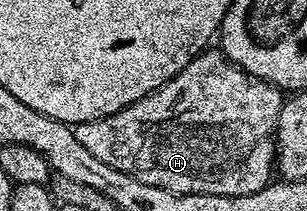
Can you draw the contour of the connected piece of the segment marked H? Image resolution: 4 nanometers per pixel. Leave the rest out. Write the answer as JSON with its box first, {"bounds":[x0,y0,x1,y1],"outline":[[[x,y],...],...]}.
{"bounds":[74,49,285,195],"outline":[[[205,49],[186,69],[166,81],[166,85],[154,89],[154,93],[113,115],[77,123],[74,130],[78,141],[82,141],[82,146],[94,153],[98,161],[106,161],[106,165],[114,165],[114,169],[122,169],[122,173],[130,173],[130,177],[138,177],[138,181],[146,181],[146,185],[158,185],[179,195],[245,195],[258,193],[258,189],[268,186],[273,178],[276,162],[273,139],[285,98],[285,92],[279,87],[235,67],[223,51]]]}

